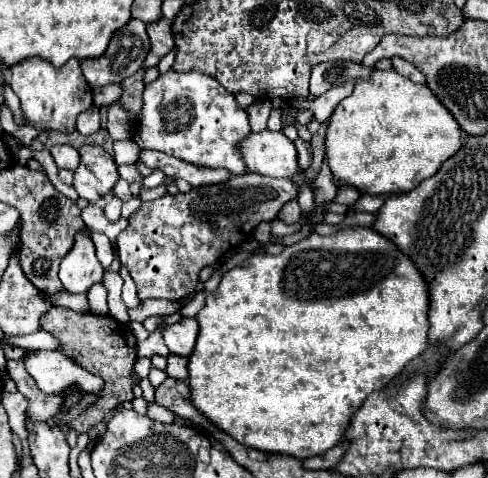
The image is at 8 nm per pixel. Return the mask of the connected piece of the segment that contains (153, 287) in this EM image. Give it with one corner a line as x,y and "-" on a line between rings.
257,173
231,175
225,183
195,187
189,193
163,195
155,201
141,203
141,207
129,217
129,225
117,237
117,251
121,265
129,271
137,285
137,295
141,301
147,299
171,299
181,301
195,291
199,281
199,271
207,265
215,265
225,253
239,249
247,239
253,237
255,227
261,221
271,221
277,217
279,209
297,197
297,187
291,179
273,179

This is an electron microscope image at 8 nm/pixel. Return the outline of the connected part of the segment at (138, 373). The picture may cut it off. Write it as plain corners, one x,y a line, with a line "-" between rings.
146,357
138,358
134,366
135,376
139,380
142,380
143,378
148,376
151,367
152,367
152,363
150,358
146,358

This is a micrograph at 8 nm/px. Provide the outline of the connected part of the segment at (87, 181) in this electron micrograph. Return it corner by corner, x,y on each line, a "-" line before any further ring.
99,145
79,147
79,157
81,157
81,163
75,171
73,187
81,199
95,203
105,193
109,193
117,183
119,179
117,165
111,159
111,155
105,153
103,147

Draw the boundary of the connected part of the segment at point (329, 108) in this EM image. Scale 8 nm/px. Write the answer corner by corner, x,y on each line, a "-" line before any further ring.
351,81
351,85
341,85
341,87
329,89
325,95
313,99
313,101
299,98
290,101
289,105
297,110
309,109
309,111
313,113
313,117
315,117
319,123
323,123
323,121
327,121
327,119
331,117
331,113
333,113
333,109
337,107
337,103
343,101
343,99
353,91
353,85
355,85
355,83

